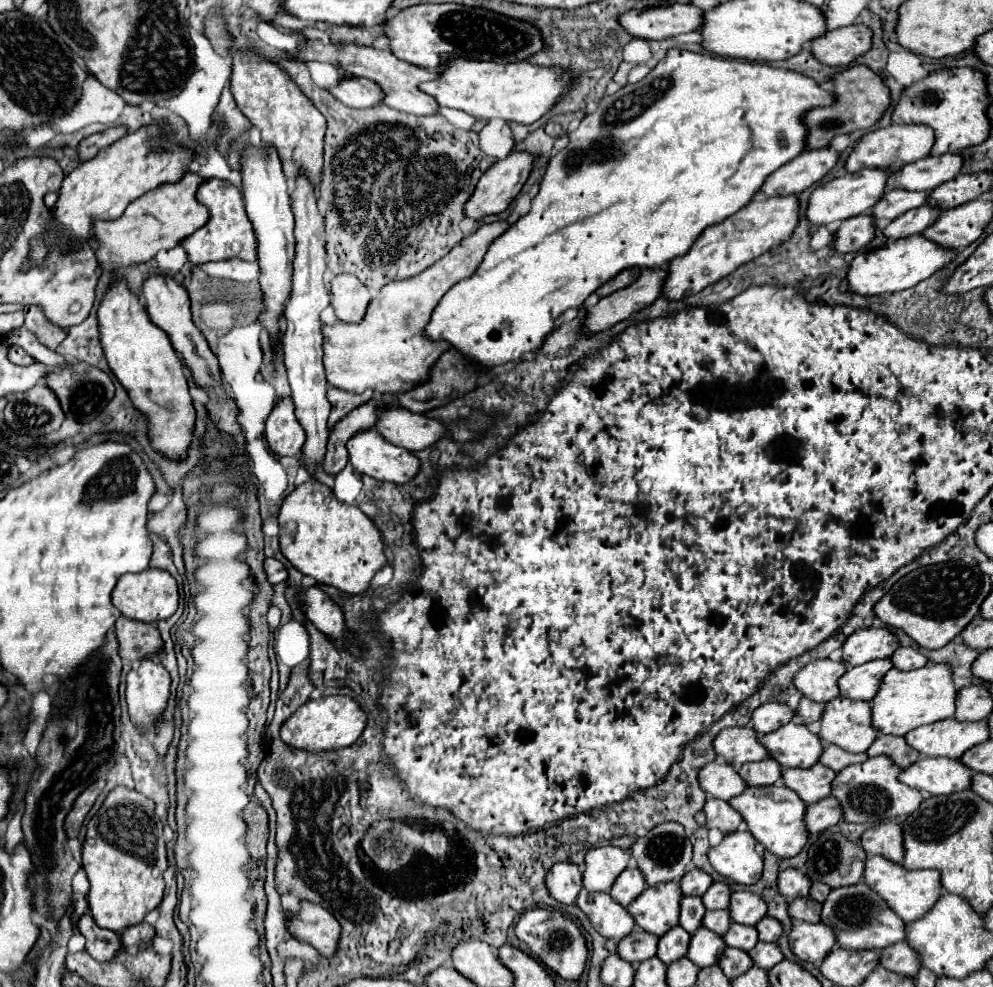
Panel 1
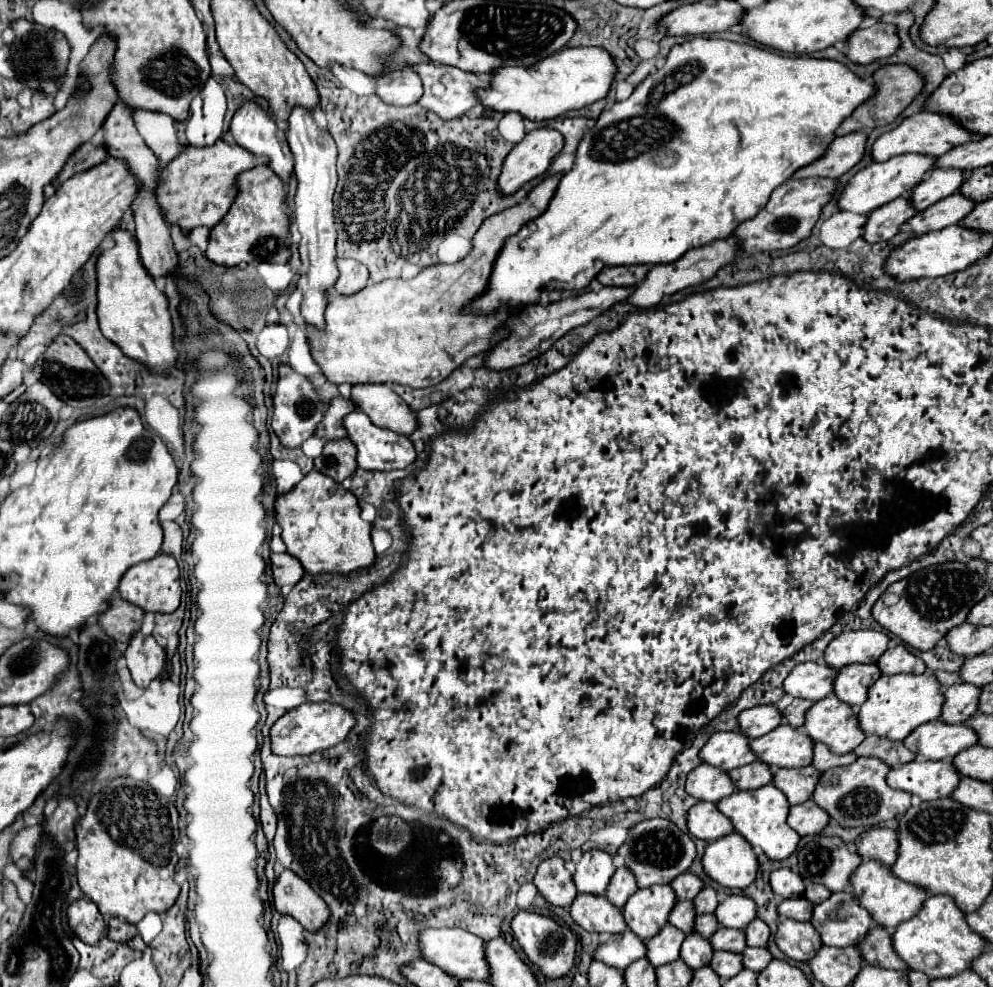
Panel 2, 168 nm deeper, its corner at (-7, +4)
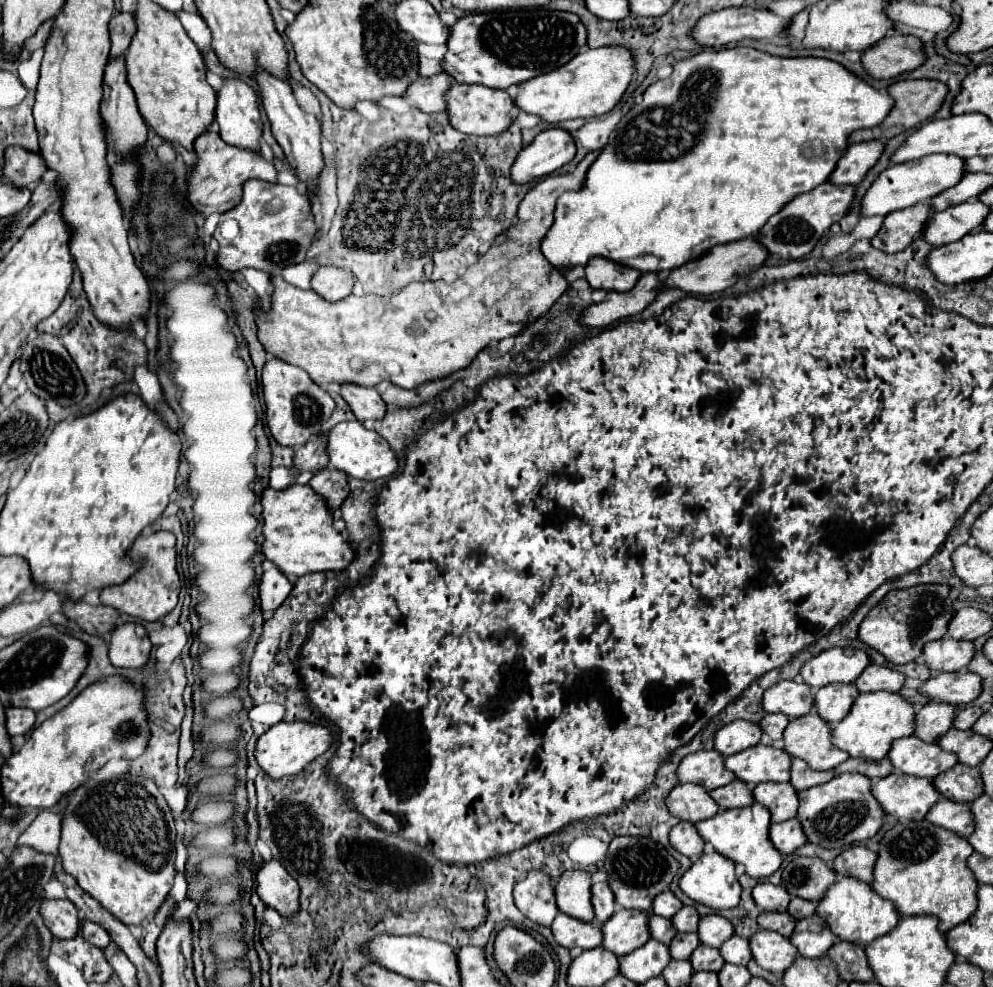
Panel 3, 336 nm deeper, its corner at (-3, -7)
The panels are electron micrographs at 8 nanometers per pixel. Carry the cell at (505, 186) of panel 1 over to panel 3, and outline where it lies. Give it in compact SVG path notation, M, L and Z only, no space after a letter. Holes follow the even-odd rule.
M547 128L535 136L535 140L523 148L517 156L511 178L517 184L525 184L531 178L541 178L553 170L569 164L575 158L575 140L571 132L563 128Z

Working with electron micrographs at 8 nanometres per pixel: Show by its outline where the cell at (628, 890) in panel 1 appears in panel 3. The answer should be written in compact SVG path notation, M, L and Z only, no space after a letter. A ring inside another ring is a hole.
M607 882L591 884L591 902L595 908L595 918L601 924L607 922L607 918L611 918L611 914L615 912L615 898L613 898L613 892Z

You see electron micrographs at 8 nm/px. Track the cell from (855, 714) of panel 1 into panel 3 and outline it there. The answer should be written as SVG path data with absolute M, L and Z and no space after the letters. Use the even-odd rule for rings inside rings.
M815 714L795 718L783 732L783 750L805 760L813 770L833 770L849 756L831 742L829 726Z

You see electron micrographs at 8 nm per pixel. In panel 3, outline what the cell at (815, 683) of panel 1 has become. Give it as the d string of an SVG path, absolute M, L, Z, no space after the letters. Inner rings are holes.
M779 680L763 694L763 710L767 714L785 714L789 718L805 716L813 708L811 688L803 682Z

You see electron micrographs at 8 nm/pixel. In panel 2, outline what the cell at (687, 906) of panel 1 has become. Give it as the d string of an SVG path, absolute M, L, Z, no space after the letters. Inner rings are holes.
M677 901L677 905L673 907L671 915L669 915L669 923L679 927L685 933L691 933L691 927L695 923L695 905L693 901Z

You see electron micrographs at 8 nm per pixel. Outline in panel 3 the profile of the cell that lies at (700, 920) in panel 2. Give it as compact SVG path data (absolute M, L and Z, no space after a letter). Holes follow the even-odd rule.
M695 932L691 934L675 934L675 938L669 944L669 954L673 960L689 960L691 952L699 946L699 936Z

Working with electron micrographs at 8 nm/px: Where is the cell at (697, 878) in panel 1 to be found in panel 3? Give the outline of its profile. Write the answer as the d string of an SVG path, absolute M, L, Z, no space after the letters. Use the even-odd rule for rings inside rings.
M665 890L663 894L659 894L653 902L653 908L651 908L651 914L657 914L657 916L663 916L663 918L671 918L683 904L679 902L679 898L675 898L673 892Z

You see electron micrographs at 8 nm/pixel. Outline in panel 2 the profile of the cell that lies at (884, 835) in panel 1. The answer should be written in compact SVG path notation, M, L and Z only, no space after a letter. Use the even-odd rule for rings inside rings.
M871 827L869 831L857 837L855 845L861 857L871 857L875 861L881 861L887 867L895 863L895 857L899 853L897 831L889 827Z

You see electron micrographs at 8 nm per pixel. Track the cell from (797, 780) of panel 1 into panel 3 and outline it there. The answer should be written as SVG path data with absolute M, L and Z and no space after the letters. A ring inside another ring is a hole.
M789 782L759 784L753 788L753 798L757 804L761 804L763 808L769 810L771 822L785 822L785 820L795 818L795 814L797 814L799 798L797 798L795 788Z

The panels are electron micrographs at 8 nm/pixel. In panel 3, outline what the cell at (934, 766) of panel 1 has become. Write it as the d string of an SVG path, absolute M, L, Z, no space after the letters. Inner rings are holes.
M889 774L877 780L871 794L887 816L895 816L899 820L925 818L927 810L939 798L929 778L915 778L907 774Z

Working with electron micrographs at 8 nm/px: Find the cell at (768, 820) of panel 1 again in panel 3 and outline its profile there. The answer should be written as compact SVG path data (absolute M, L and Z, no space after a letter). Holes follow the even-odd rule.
M751 804L747 808L737 808L737 810L723 810L723 812L719 810L713 818L695 824L705 844L711 844L715 852L729 858L731 862L745 866L745 874L751 878L767 878L783 862L781 854L773 848L769 840L769 826L771 826L771 816L759 804Z

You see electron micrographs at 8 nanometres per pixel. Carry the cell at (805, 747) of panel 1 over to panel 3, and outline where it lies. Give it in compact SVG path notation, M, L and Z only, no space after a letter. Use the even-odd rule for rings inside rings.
M757 744L725 758L727 770L741 782L757 786L761 782L789 782L791 756L775 746Z

